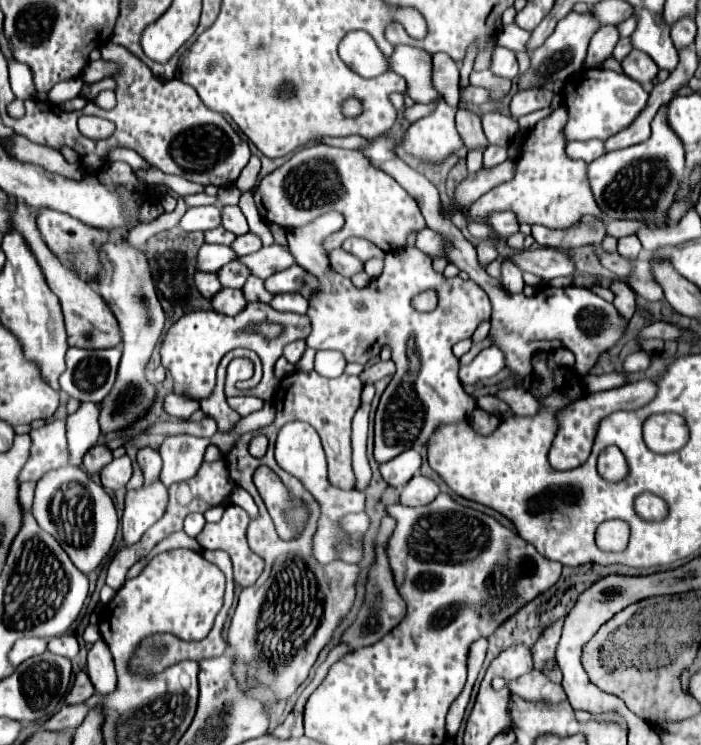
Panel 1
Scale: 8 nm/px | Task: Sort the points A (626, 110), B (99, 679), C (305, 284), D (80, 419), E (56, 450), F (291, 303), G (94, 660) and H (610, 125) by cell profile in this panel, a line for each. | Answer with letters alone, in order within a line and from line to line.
A H
B G
C
D
E
F

